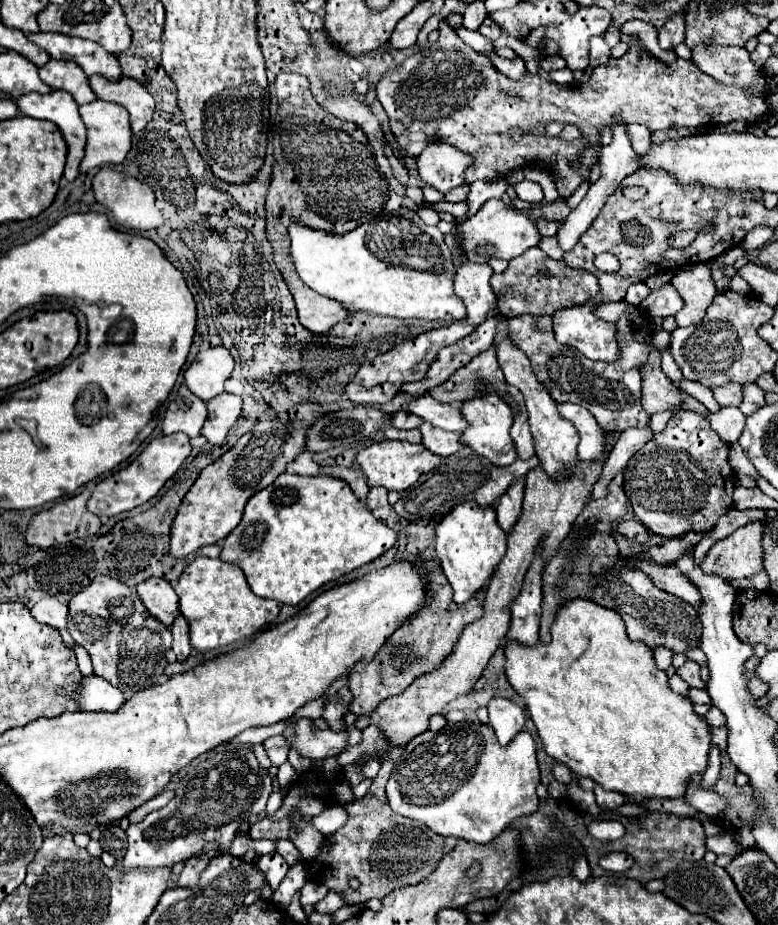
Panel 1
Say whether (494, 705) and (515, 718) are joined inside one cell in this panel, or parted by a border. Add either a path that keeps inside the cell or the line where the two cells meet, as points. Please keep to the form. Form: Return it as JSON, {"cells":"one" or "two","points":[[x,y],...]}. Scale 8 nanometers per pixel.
{"cells":"one","points":[[499,716]]}

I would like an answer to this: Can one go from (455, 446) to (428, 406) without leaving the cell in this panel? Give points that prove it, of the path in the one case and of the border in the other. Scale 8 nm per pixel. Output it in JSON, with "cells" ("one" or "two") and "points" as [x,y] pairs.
{"cells":"two","points":[[424,421],[431,423],[433,426],[436,426],[437,428],[442,428],[443,430],[457,431],[461,433]]}

